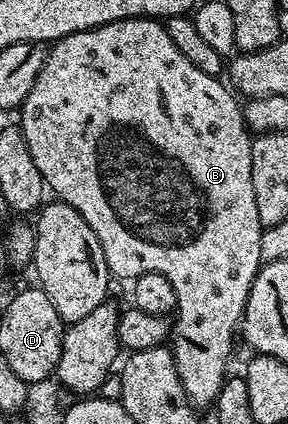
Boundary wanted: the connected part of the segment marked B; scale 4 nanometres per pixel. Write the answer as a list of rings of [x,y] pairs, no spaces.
[[[148,17],[122,18],[92,30],[73,32],[54,43],[47,50],[47,60],[17,114],[17,125],[23,131],[25,144],[29,144],[29,156],[33,156],[33,164],[37,164],[37,172],[41,172],[46,189],[50,193],[52,190],[55,193],[52,195],[58,201],[68,202],[83,217],[85,224],[93,228],[103,249],[108,271],[114,277],[116,274],[128,280],[140,278],[143,274],[160,274],[169,280],[169,284],[173,284],[177,292],[175,310],[179,319],[174,319],[169,349],[175,356],[181,388],[185,388],[185,396],[196,408],[210,407],[225,381],[231,345],[235,338],[237,342],[237,331],[243,320],[243,310],[247,307],[247,297],[261,265],[261,238],[265,229],[257,216],[257,196],[253,196],[253,138],[243,120],[243,106],[238,102],[240,99],[219,81],[216,75],[193,68],[193,64],[189,64],[189,60],[177,52],[177,44],[169,40],[169,32],[162,21]]]

